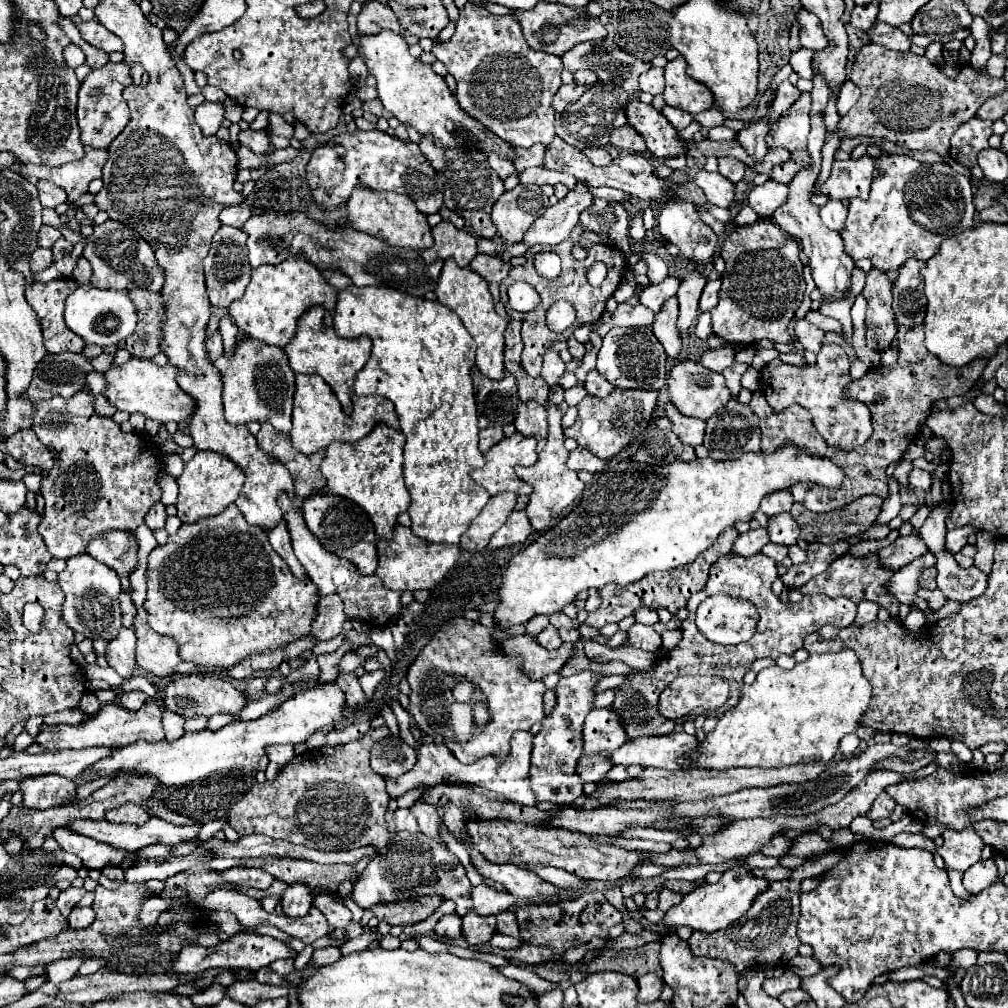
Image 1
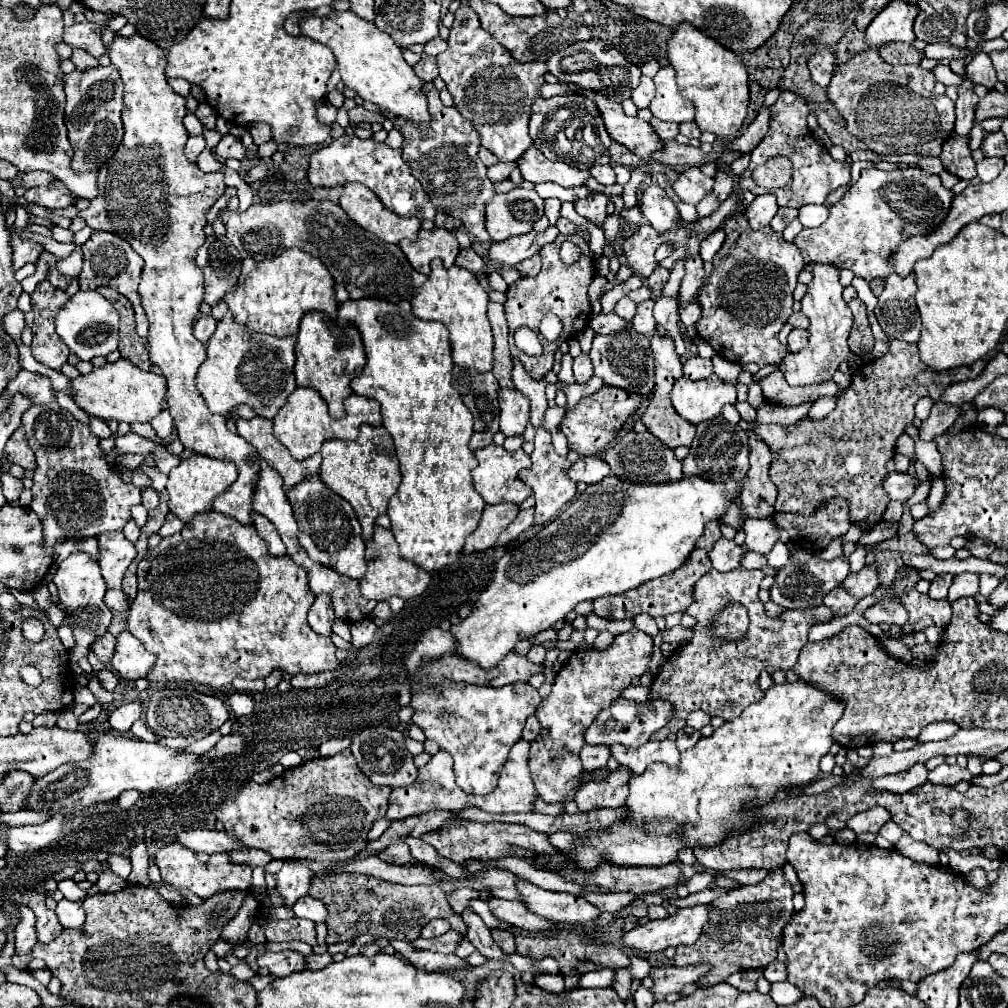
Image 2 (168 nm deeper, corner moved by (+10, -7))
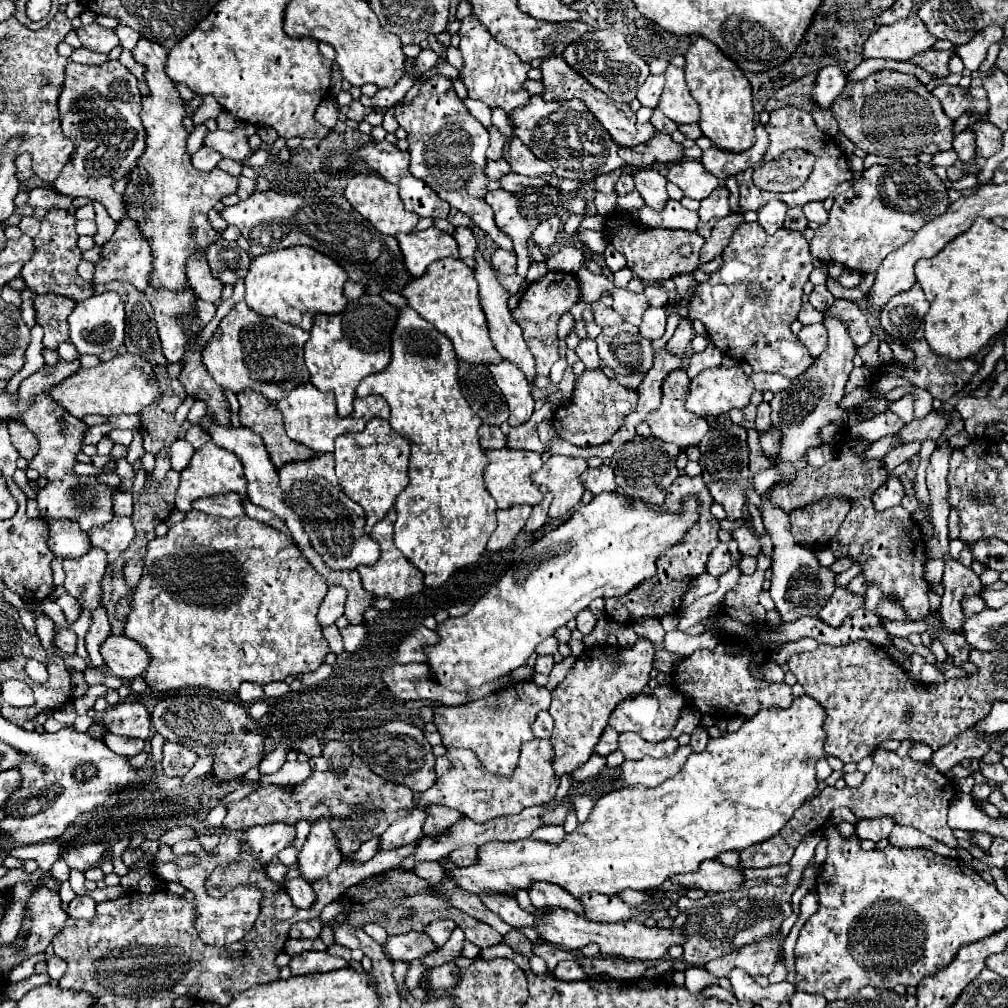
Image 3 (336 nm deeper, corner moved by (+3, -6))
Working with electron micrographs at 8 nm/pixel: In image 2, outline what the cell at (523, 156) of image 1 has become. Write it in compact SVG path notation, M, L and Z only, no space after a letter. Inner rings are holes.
M497 162L495 166L489 168L489 180L491 180L491 182L503 182L503 180L509 178L511 170L515 170L515 168L517 168L517 162L513 162L513 164Z

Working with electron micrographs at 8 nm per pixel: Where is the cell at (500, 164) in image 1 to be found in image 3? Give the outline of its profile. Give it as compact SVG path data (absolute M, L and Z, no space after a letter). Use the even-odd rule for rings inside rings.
M534 95L528 105L518 107L512 111L512 135L504 135L498 131L498 127L490 125L490 147L486 151L486 157L491 160L500 159L504 143L510 143L512 137L518 137L526 147L532 149L532 153L540 159L544 159L558 177L576 179L582 183L594 181L600 173L610 173L614 169L624 167L624 161L618 155L618 145L612 141L608 131L592 117L592 113L586 109L582 101L544 101L540 95Z

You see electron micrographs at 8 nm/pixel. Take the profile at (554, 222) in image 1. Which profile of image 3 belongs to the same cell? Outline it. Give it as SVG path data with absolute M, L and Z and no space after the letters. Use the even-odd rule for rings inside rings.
M496 249L490 263L492 263L494 271L498 271L500 275L514 275L516 273L516 255L508 253L504 249Z

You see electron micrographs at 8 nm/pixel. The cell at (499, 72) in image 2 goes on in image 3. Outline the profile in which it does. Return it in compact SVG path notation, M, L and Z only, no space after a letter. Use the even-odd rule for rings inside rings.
M472 15L460 19L460 51L464 57L464 69L460 71L462 83L468 89L470 99L484 101L490 107L502 107L506 113L512 109L526 105L530 101L528 91L522 87L522 83L528 79L526 73L530 71L530 63L520 61L508 47L498 43L490 37L488 29Z

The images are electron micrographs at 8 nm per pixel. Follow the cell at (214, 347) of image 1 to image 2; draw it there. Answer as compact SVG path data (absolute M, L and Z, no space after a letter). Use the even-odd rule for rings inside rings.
M199 316L195 322L195 338L201 340L203 344L207 344L207 340L215 332L215 328L217 328L217 320L213 316Z

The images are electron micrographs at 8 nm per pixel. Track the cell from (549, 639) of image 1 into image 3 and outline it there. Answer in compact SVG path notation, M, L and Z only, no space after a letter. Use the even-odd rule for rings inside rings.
M544 655L544 657L538 657L536 659L536 673L542 673L542 675L550 675L550 671L552 671L552 667L554 667L554 657L552 655Z

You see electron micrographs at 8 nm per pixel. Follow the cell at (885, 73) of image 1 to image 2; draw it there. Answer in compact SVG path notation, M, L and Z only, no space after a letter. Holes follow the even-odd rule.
M869 48L849 62L841 64L835 70L833 80L827 88L829 100L837 106L843 114L847 130L863 140L869 150L877 154L919 154L919 156L939 156L943 142L953 134L955 128L955 102L949 100L945 94L937 96L933 92L933 74L931 70L923 70L921 66L891 66L887 64L877 48Z

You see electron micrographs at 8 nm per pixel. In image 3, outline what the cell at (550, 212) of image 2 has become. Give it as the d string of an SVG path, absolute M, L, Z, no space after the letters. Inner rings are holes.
M558 215L552 217L552 219L548 219L548 221L542 221L542 223L536 227L534 235L532 235L534 245L538 245L538 247L542 247L542 249L552 247L552 245L556 243L556 235L560 233L562 225L564 225L564 221L562 221Z

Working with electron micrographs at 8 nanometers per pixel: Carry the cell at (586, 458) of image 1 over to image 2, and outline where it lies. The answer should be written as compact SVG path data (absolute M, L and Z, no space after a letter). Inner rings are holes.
M579 458L571 468L569 468L569 478L575 482L585 482L585 484L595 484L603 480L605 476L611 474L609 464L601 458Z

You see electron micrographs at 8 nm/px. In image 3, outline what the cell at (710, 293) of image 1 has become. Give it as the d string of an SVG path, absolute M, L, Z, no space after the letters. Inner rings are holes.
M688 317L680 319L678 327L674 331L673 336L667 343L667 350L674 357L684 357L686 349L692 340L692 323Z

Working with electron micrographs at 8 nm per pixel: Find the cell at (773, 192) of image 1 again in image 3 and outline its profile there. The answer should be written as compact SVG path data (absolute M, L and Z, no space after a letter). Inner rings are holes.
M768 201L760 211L758 211L758 223L764 227L764 231L768 235L776 233L782 225L784 225L784 219L786 219L786 211L788 211L788 205L782 203L782 201Z

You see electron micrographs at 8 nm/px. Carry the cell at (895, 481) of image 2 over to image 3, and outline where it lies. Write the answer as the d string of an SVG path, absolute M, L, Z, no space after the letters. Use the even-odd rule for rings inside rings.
M888 477L886 483L882 487L876 489L876 493L872 495L872 503L876 507L876 511L884 511L884 509L890 509L890 507L896 507L900 505L904 497L904 489L902 489L902 483L898 477Z

